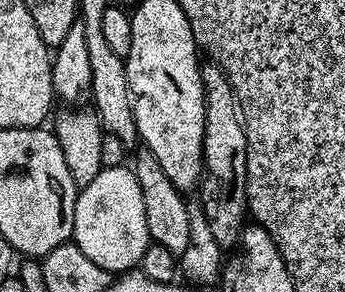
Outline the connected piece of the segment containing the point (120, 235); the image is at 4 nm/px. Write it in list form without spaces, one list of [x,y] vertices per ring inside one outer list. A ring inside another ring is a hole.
[[[103,171],[91,179],[91,183],[80,186],[75,203],[72,240],[91,259],[99,263],[111,275],[120,275],[136,270],[141,264],[144,252],[151,244],[147,231],[147,211],[143,211],[143,191],[139,191],[139,179],[136,172]]]

